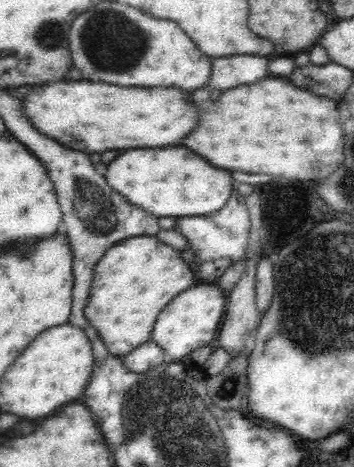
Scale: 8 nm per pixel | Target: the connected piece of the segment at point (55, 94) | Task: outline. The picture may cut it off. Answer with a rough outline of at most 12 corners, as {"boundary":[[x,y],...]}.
{"boundary":[[52,82],[22,111],[103,154],[165,148],[198,126],[178,88]]}

